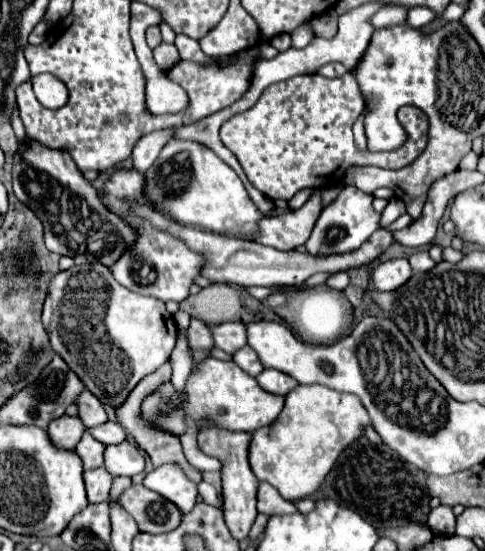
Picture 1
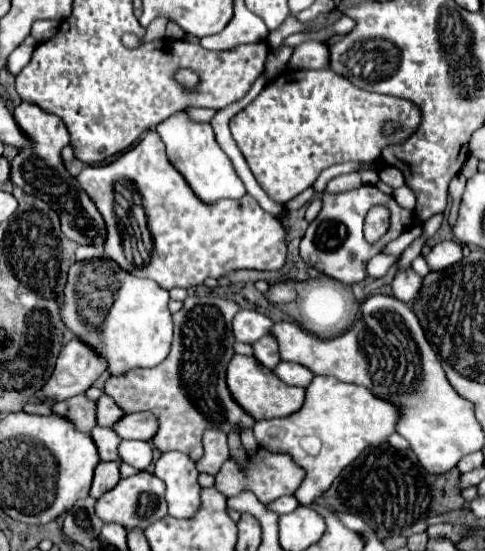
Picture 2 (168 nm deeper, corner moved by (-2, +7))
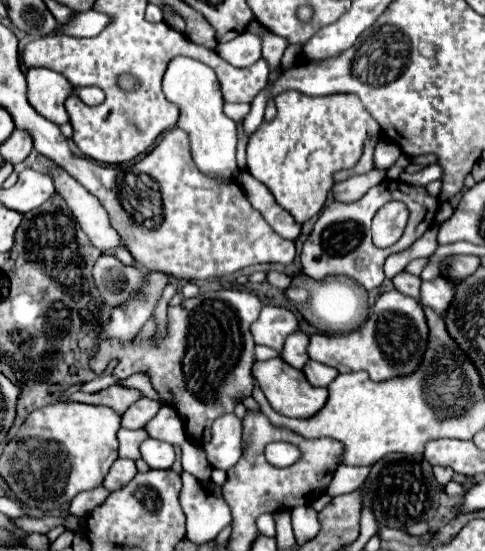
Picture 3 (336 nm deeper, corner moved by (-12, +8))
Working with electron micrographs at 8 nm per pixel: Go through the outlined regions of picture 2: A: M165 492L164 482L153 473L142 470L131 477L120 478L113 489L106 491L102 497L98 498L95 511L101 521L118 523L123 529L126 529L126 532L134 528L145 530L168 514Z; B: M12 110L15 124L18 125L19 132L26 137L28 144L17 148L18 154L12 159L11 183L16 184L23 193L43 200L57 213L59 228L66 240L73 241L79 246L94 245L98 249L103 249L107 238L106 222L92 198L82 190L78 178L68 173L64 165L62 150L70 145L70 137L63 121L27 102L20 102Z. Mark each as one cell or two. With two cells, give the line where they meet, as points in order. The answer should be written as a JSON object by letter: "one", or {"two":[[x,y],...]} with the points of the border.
{"A":"one","B":"one"}

